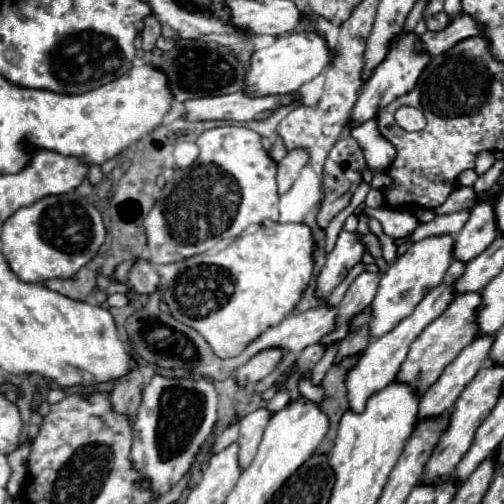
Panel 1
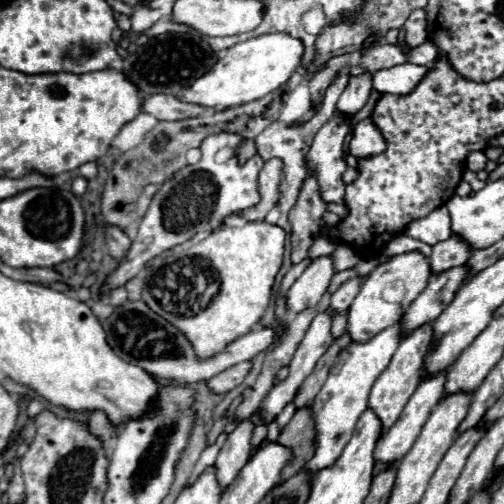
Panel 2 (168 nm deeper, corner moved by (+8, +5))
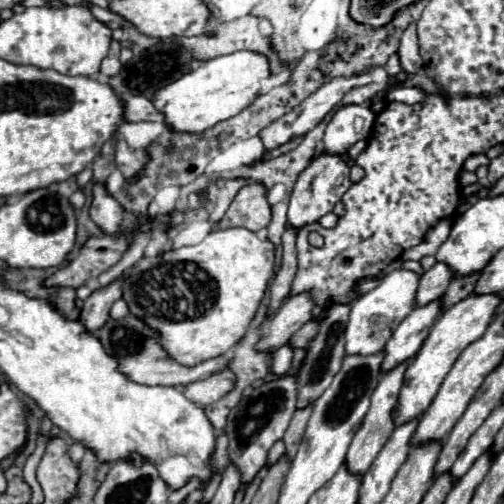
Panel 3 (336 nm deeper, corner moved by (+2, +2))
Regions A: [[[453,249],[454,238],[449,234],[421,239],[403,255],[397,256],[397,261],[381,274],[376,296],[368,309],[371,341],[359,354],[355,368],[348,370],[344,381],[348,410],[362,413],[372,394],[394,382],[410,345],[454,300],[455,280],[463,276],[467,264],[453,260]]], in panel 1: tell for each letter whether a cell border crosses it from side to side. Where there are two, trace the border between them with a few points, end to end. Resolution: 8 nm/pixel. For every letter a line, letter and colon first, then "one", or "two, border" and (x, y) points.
A: two, border (453, 260), (440, 283), (415, 305), (411, 313), (391, 329), (371, 338)

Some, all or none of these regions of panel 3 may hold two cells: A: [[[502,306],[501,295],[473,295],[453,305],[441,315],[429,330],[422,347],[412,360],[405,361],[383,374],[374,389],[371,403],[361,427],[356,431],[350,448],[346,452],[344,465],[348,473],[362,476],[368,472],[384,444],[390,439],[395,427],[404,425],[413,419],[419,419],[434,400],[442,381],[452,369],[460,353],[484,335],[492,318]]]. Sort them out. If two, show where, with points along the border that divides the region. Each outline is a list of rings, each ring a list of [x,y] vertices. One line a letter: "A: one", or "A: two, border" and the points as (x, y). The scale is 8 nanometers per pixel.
A: two, border (409, 361), (405, 366), (397, 400), (391, 411), (391, 421), (395, 426)

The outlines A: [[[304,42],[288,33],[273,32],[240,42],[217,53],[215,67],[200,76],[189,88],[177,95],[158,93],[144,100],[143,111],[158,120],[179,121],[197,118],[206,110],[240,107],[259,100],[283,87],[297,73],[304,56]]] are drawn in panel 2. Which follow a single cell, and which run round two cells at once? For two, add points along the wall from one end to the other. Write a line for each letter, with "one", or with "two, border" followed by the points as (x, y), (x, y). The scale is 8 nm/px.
A: two, border (179, 94), (178, 96), (184, 101), (192, 101), (213, 108)

